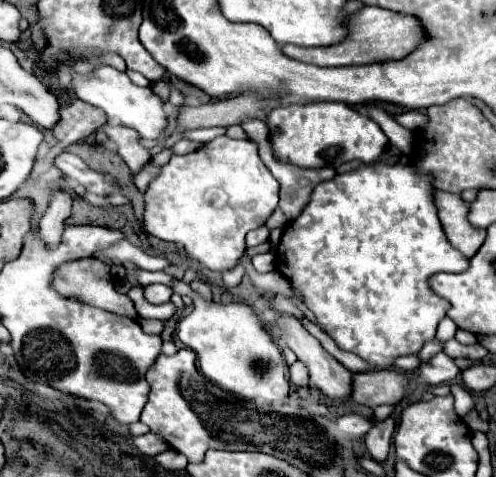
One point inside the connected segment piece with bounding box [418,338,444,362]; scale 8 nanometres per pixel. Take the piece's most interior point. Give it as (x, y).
(433, 346)

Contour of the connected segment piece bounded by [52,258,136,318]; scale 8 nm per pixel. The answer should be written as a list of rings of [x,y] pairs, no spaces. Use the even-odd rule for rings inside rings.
[[[82,258],[82,260],[72,260],[72,262],[64,262],[56,268],[54,272],[54,280],[52,280],[52,288],[64,296],[64,298],[74,298],[80,300],[84,304],[92,304],[96,308],[104,308],[108,312],[116,312],[118,316],[128,316],[128,318],[136,318],[136,310],[134,304],[128,296],[118,294],[114,290],[114,282],[108,274],[108,266],[102,264],[100,260],[94,258]],[[110,278],[110,280],[108,280]]]

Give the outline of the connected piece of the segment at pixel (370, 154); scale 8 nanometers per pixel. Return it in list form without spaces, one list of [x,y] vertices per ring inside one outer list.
[[[340,102],[278,106],[268,114],[266,126],[270,130],[268,138],[276,160],[284,164],[296,164],[300,168],[338,168],[350,160],[362,160],[364,164],[370,164],[376,162],[388,146],[388,138],[376,122]]]

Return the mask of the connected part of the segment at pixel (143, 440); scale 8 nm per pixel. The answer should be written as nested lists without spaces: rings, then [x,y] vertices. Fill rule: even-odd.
[[[148,432],[144,436],[138,436],[138,438],[130,438],[130,444],[136,446],[146,456],[154,456],[154,454],[160,454],[160,452],[164,452],[164,450],[170,448],[160,436],[156,436],[152,432]]]

